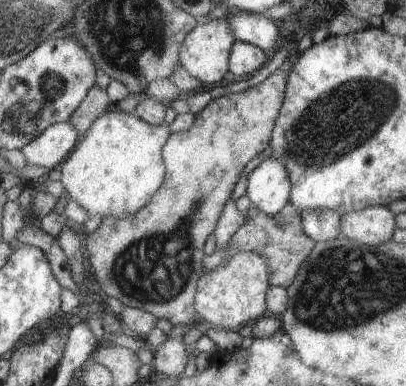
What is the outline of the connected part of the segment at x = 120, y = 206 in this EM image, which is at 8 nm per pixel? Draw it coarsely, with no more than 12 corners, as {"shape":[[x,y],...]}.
{"shape":[[100,115],[61,167],[67,199],[122,220],[165,181],[169,125]]}

